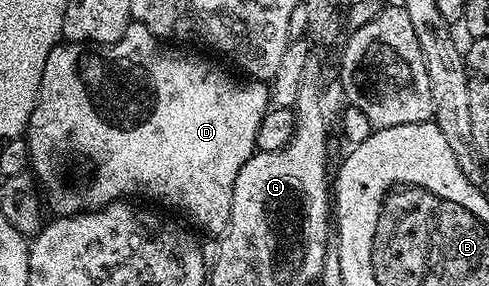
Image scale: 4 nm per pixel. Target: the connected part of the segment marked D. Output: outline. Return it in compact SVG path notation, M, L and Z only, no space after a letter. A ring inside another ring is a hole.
M132 22L127 25L123 37L112 44L87 46L81 50L80 45L60 42L49 50L49 58L45 58L45 70L41 74L41 86L35 109L27 123L25 139L27 152L31 155L30 171L36 181L42 182L41 196L45 201L46 211L52 217L76 216L77 213L84 211L83 184L87 184L92 198L99 200L95 202L115 202L120 198L135 198L135 195L140 192L151 200L160 200L171 208L180 208L193 223L200 224L207 232L222 234L227 231L233 202L233 185L237 182L237 174L241 166L245 166L247 159L254 156L257 151L255 139L257 130L261 126L261 118L265 118L269 107L269 88L262 80L240 78L238 75L230 76L221 65L214 64L203 56L190 56L187 52L178 52L175 48L178 47L154 36L144 24ZM67 172L71 175L71 180L63 180Z

